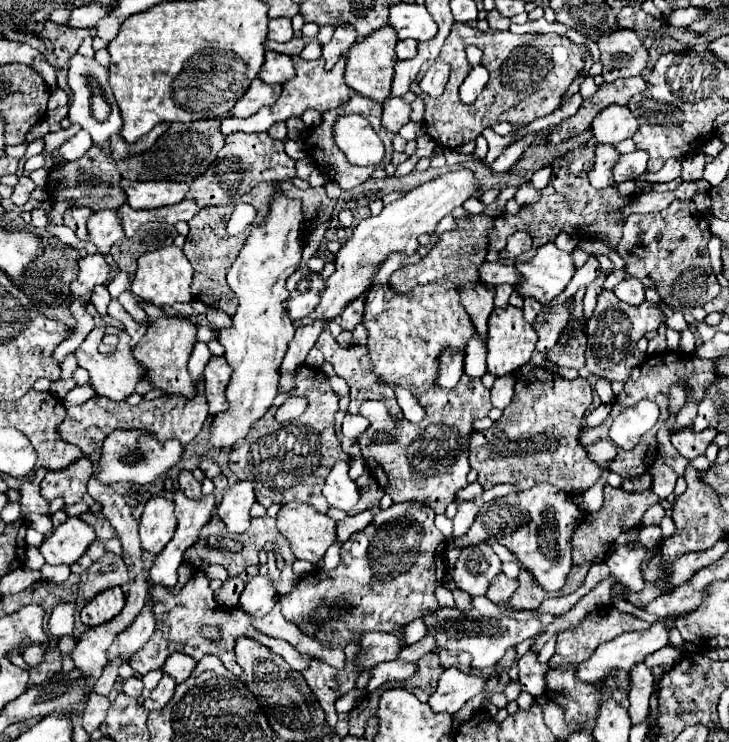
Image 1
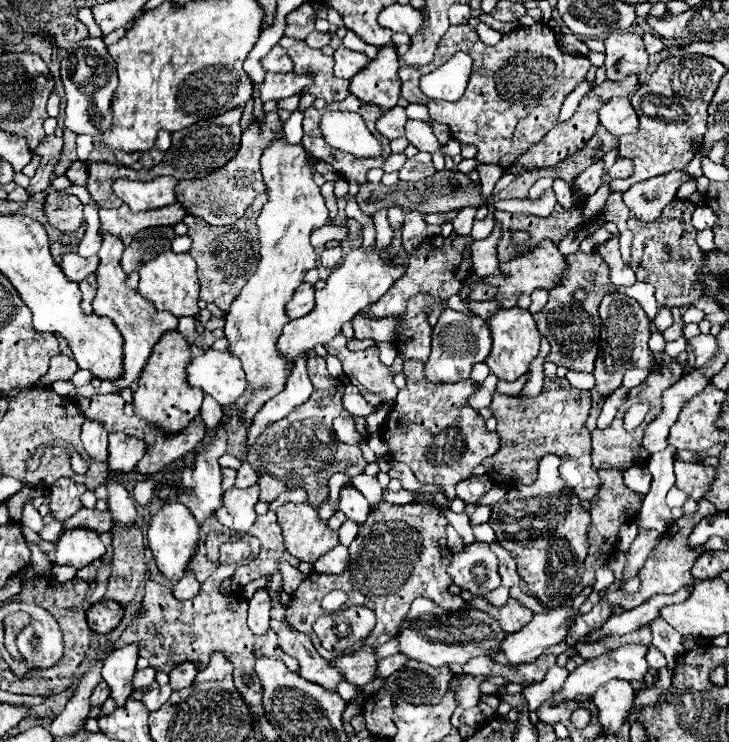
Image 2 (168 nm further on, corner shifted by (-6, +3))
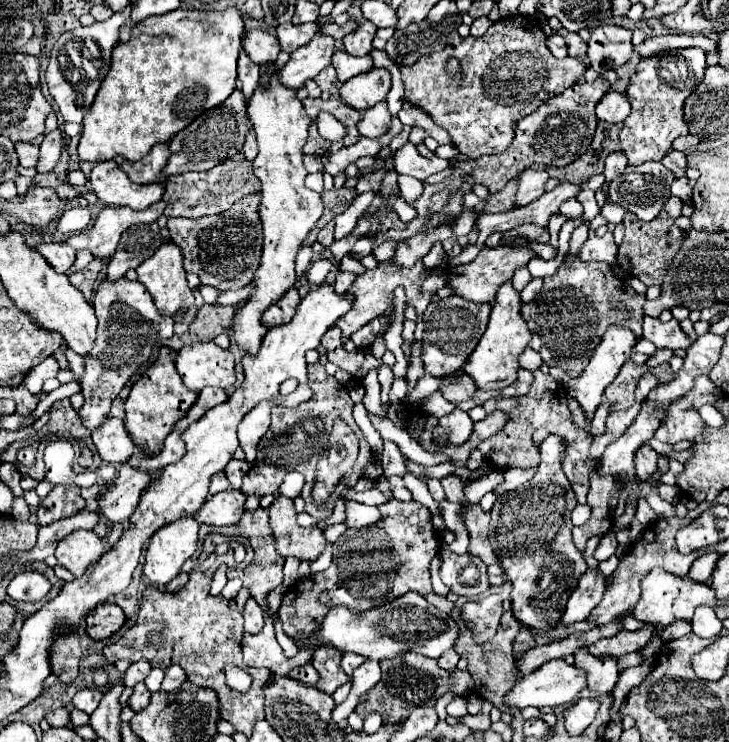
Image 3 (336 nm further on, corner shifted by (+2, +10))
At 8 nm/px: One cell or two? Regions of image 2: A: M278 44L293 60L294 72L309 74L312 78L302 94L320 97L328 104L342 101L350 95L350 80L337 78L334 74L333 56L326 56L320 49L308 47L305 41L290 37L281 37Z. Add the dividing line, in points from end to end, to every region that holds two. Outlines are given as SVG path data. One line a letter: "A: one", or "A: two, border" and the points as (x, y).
A: one

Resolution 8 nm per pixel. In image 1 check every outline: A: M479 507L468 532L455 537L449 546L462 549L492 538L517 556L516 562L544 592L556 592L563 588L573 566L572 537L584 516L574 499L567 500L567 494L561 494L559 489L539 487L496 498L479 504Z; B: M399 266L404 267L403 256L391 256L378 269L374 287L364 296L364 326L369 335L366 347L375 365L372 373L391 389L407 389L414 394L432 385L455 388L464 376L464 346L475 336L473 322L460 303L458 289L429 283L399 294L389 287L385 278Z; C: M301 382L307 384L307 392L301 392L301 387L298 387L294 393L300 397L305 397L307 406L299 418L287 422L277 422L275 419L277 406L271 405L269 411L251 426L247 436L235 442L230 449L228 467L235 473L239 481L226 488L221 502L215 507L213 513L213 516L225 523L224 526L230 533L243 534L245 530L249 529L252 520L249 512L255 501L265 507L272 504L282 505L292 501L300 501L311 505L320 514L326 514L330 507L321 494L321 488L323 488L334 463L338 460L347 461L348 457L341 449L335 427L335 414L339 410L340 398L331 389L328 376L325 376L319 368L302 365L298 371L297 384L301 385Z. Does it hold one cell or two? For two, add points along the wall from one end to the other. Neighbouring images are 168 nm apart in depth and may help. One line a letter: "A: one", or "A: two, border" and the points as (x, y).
A: one
B: two, border (463, 349), (446, 346), (438, 354), (435, 365), (436, 384)
C: two, border (239, 481), (248, 480), (252, 484), (256, 500)

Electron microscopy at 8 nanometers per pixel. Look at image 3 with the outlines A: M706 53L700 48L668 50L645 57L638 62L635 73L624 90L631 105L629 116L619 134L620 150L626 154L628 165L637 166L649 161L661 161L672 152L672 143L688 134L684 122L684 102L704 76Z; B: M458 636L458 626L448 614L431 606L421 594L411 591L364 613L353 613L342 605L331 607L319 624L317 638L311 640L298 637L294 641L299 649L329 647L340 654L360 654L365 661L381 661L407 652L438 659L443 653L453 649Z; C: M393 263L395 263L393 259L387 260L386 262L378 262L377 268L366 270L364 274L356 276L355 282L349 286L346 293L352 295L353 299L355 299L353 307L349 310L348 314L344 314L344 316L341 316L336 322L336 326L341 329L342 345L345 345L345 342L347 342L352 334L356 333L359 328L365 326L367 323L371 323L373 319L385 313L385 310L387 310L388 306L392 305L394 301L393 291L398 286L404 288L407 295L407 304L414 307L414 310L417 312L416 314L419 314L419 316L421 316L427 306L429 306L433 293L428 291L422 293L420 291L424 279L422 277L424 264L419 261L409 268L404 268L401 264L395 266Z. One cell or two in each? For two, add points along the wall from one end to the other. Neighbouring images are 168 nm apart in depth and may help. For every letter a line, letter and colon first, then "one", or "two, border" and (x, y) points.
A: one
B: one
C: one

